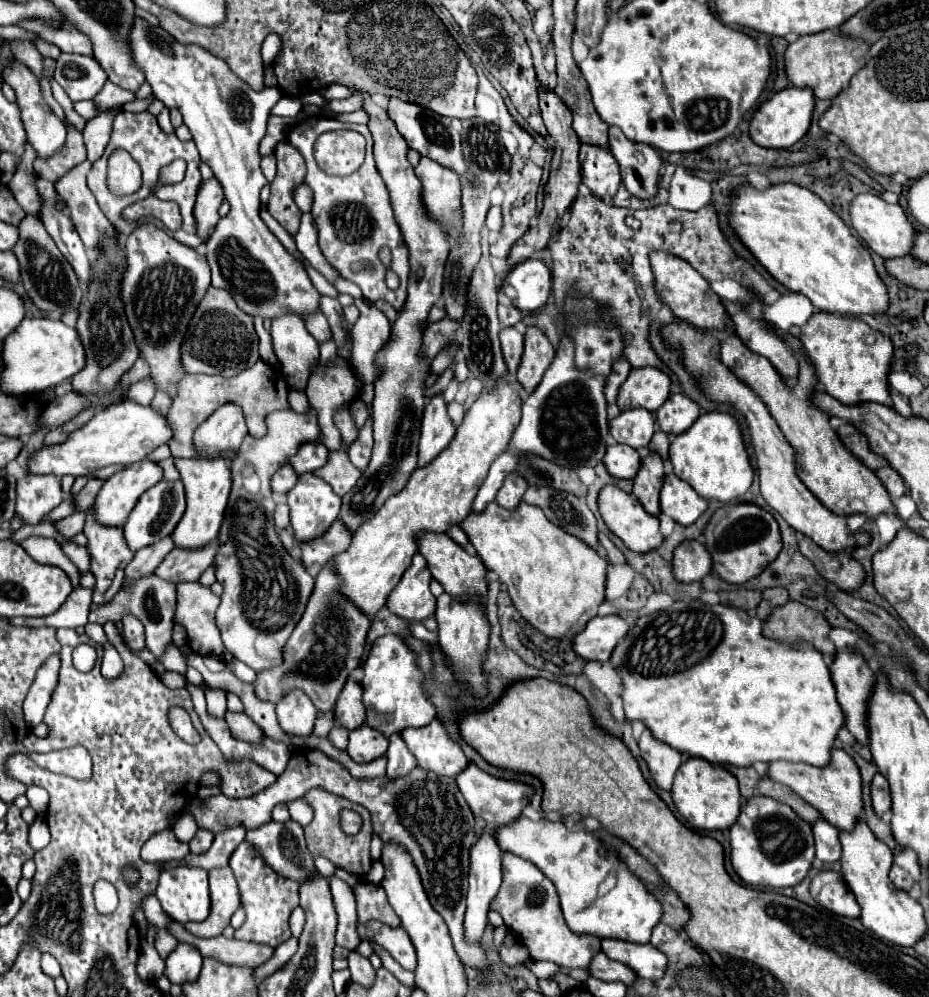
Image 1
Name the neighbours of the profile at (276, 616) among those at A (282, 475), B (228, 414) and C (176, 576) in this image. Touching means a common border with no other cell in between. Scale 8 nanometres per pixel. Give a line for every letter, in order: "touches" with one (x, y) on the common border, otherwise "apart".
A: touches (272, 476)
B: touches (240, 444)
C: touches (215, 553)

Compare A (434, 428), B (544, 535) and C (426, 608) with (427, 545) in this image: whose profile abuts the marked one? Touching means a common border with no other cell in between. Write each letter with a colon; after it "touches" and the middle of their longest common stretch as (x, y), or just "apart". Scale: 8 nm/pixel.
A: apart
B: touches (482, 562)
C: touches (426, 563)

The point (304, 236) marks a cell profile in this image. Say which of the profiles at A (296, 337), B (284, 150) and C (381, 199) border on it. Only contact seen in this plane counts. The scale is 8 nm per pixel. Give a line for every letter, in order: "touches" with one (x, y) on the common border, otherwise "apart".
A: apart
B: touches (298, 225)
C: touches (321, 249)

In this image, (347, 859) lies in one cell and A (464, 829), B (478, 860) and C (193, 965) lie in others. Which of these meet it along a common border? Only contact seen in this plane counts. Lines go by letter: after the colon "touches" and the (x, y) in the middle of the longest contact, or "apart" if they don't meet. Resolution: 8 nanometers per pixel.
A: touches (347, 800)
B: apart
C: apart

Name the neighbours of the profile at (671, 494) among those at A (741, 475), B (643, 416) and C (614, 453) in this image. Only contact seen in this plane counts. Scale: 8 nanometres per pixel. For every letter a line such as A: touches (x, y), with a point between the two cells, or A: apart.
A: touches (689, 485)
B: apart
C: apart

